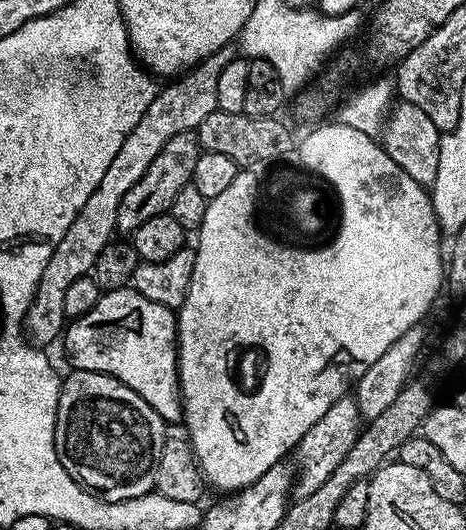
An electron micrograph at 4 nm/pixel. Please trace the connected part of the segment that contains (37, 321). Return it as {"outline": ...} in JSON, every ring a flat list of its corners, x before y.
{"outline":[[231,47,218,50,214,54,210,54,210,58,206,58,201,64,189,68,187,72,175,77,171,82,165,83,168,85,165,88,163,85,157,91,154,102,150,102,150,106,146,106,146,114,142,114,142,118,138,118,138,126,134,126,134,130,130,130,130,134,126,134,126,142,122,142,122,150,118,150,118,154,114,154,114,162,110,162,106,175,102,177,102,182,98,182,98,190,94,190,94,194,90,194,90,198,86,198,86,206,82,206,82,210,78,210,78,218,74,218,74,222,70,222,70,230,66,230,66,234,62,234,62,242,58,242,58,246,54,246,54,254,50,254,50,262,46,262,46,270,42,270,42,282,38,282,34,302,30,302,30,310,22,325,27,339,33,345,48,346,44,344,52,344,55,340,57,343,61,339,66,328,64,314,66,289,70,287,70,282,75,282,78,278,87,276,93,271,103,248,114,240,118,232,116,219,120,213,122,198,126,198,126,194,130,194,130,190,134,190,137,182,144,177,146,170,150,170,150,162,154,162,154,158,158,158,158,154,162,154,162,146,166,146,166,142,170,142,170,138,174,138,178,134,196,132,208,115,218,111,218,78,222,74,226,62,233,60,234,52,232,51]]}

